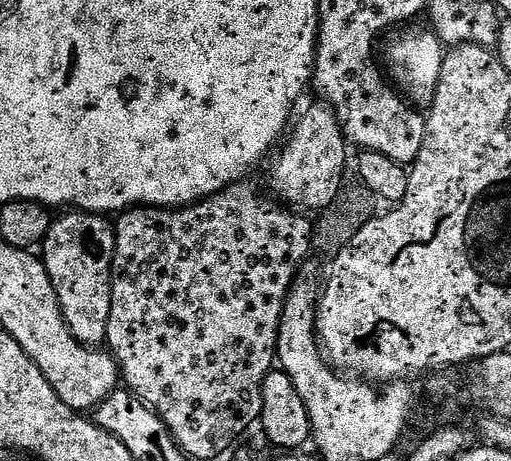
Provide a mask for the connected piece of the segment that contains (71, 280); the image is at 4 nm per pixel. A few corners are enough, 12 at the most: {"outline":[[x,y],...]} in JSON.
{"outline":[[63,213],[41,258],[75,340],[106,344],[115,229]]}

